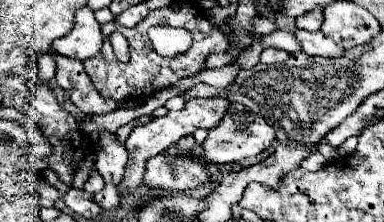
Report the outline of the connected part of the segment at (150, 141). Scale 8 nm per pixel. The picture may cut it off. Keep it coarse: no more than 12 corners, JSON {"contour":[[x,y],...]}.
{"contour":[[226,97],[190,99],[184,109],[136,125],[126,141],[120,193],[142,183],[144,165],[196,129],[212,129]]}

